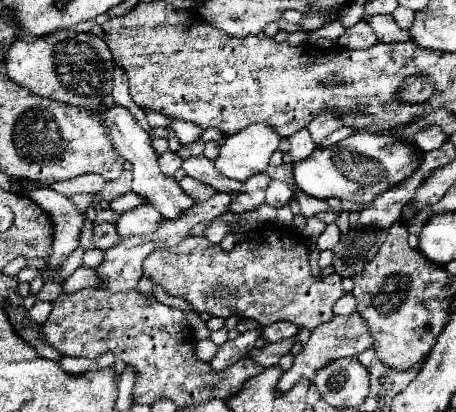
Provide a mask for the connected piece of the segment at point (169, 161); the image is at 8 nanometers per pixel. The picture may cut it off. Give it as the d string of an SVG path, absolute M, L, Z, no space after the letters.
M165 150L159 156L159 168L163 170L163 174L167 176L175 176L175 172L181 168L181 156L173 150Z

